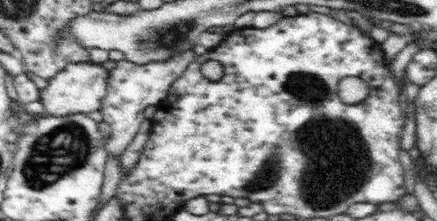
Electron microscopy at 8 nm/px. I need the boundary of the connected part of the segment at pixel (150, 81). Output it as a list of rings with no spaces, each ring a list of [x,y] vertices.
[[[192,49],[175,54],[165,62],[151,62],[144,65],[129,62],[127,59],[116,62],[116,67],[108,72],[106,95],[100,106],[102,120],[111,127],[109,137],[104,139],[105,150],[109,155],[121,156],[127,150],[127,146],[131,144],[143,124],[145,108],[156,105],[167,96],[171,84],[183,74],[195,57]]]

